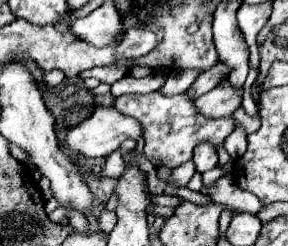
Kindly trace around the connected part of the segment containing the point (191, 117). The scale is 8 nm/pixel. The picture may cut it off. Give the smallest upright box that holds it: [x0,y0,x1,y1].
[115,92,235,168]

